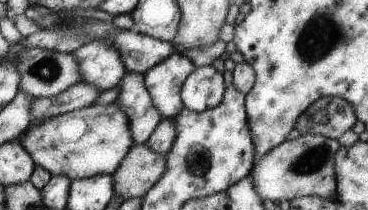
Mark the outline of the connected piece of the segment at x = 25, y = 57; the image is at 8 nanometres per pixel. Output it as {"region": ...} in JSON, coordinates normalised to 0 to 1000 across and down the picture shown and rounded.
{"region":[[[76,229],[71,248],[54,248],[46,281],[52,338],[52,433],[95,462],[152,457],[220,386],[217,295],[201,252],[166,257],[144,243]]]}

